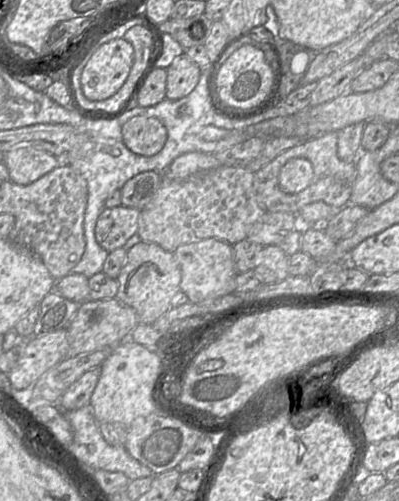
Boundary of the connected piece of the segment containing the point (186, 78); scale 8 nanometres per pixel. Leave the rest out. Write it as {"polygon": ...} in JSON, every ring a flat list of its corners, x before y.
{"polygon":[[186,54,176,56,167,70,166,98,177,100,189,95,198,84,202,68]]}

